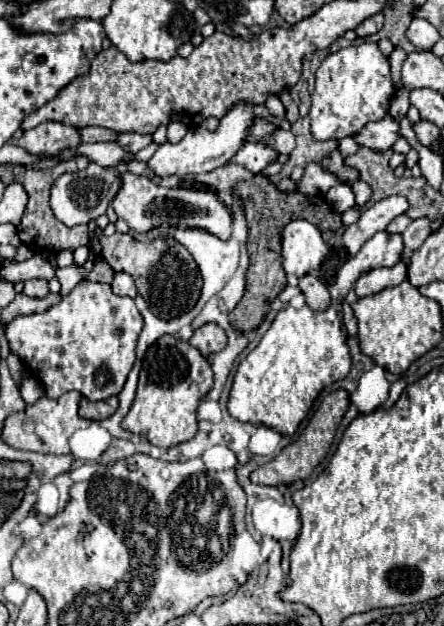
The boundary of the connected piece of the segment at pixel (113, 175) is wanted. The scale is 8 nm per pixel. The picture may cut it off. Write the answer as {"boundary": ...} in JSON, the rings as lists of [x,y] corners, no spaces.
{"boundary":[[[90,163],[82,171],[64,173],[52,185],[52,193],[50,193],[52,211],[68,227],[88,223],[90,219],[96,219],[98,215],[106,213],[106,207],[110,205],[110,201],[114,199],[114,193],[118,191],[118,185],[120,185],[120,181],[118,181],[118,171],[116,169],[102,169],[94,163]]]}

